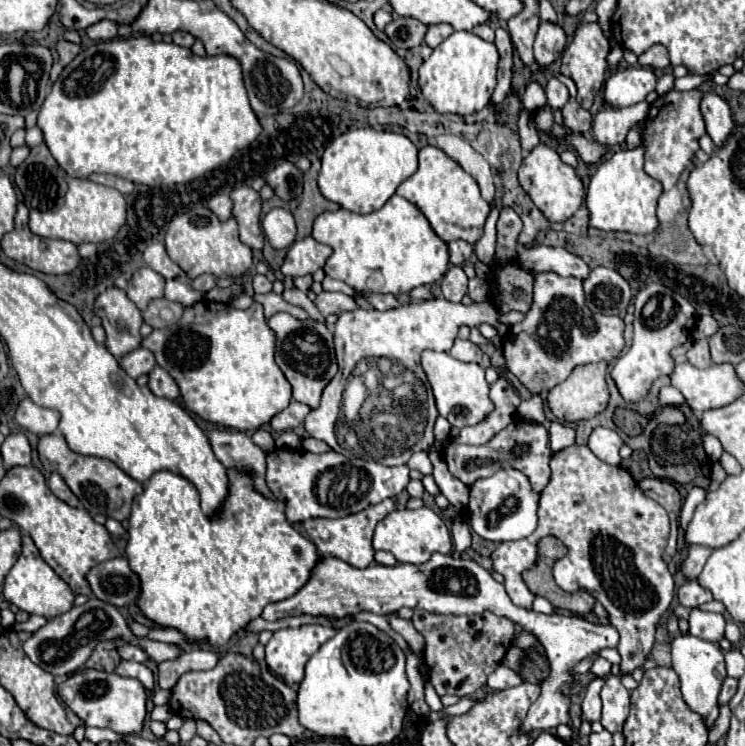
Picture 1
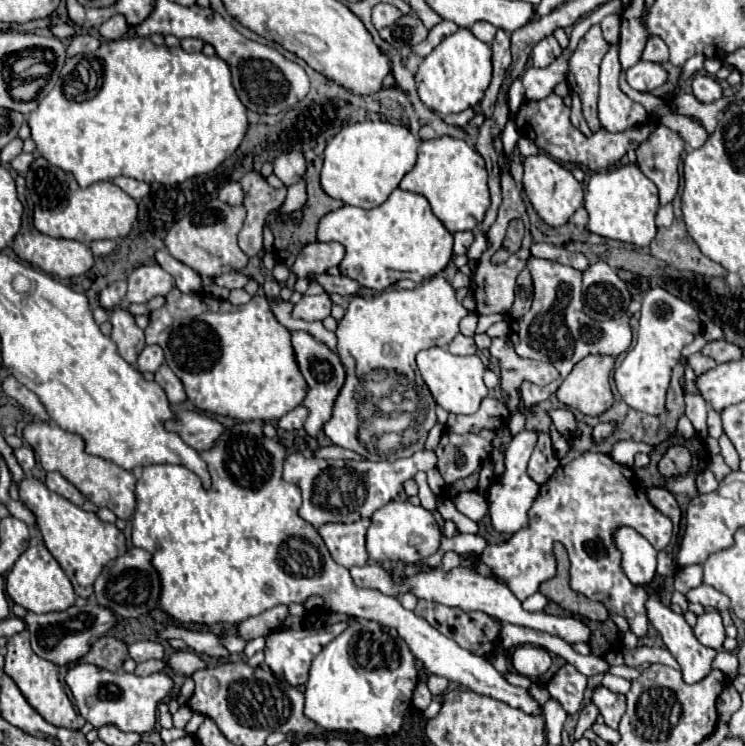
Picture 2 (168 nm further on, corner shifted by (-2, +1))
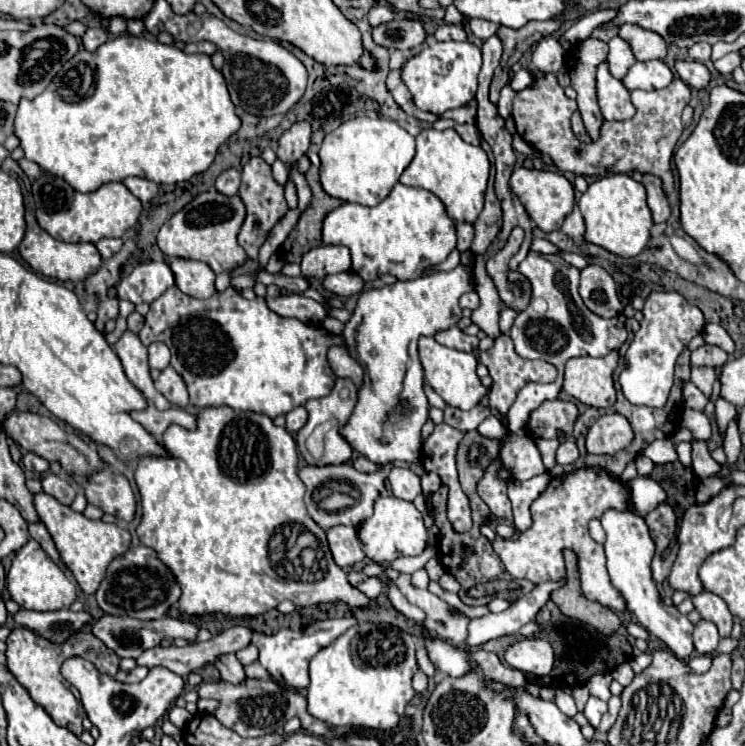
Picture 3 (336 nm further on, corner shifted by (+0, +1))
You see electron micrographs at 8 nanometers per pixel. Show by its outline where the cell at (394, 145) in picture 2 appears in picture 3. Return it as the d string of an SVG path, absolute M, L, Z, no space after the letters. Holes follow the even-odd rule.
M369 116L353 118L323 138L319 148L321 186L329 196L343 202L377 206L399 182L399 176L409 166L413 156L415 138L397 122Z

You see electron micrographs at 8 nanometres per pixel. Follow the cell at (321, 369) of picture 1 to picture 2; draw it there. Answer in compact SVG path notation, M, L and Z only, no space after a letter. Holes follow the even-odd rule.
M293 330L291 332L291 342L293 342L293 352L295 352L295 362L299 366L299 372L303 374L309 390L307 390L307 396L303 400L303 406L309 408L309 418L305 422L305 432L307 436L317 436L323 428L323 424L329 420L331 416L331 408L333 408L333 402L343 386L343 380L345 380L345 370L343 370L343 364L339 360L339 356L329 348L329 346L323 346L323 342L311 338L311 334L307 334L305 330Z

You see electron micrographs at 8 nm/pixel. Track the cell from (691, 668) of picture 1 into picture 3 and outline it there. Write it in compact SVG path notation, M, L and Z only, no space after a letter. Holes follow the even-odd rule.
M605 510L605 514L601 516L601 524L607 532L605 554L607 554L607 568L609 568L613 588L623 596L627 610L639 620L639 624L649 634L663 640L677 658L687 660L695 650L693 636L691 636L693 624L675 606L665 606L657 588L655 588L655 582L651 578L651 560L653 560L655 544L649 536L645 520L629 510L627 512Z

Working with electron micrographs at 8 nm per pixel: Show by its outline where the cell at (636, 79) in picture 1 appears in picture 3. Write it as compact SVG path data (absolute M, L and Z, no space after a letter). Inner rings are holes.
M647 60L635 62L623 78L623 84L627 90L657 90L669 86L671 80L673 72L663 60Z

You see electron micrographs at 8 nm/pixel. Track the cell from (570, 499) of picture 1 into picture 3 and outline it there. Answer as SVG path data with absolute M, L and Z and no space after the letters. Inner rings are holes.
M581 468L575 470L561 480L555 480L547 486L547 490L531 504L531 516L533 526L527 532L517 534L515 538L497 538L493 542L493 550L499 554L501 562L505 564L505 570L513 578L527 578L533 584L541 584L547 580L559 580L565 572L565 560L563 550L569 548L579 558L579 574L583 584L583 594L599 602L603 606L609 606L613 610L625 610L625 602L621 594L611 586L607 566L605 566L605 552L603 546L597 544L587 530L587 522L591 518L601 518L601 514L607 508L617 510L629 510L629 490L623 482L613 478L611 474L603 472L601 468Z

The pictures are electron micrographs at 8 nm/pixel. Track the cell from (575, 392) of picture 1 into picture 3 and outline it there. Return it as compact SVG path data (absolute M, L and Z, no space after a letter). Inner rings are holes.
M613 350L605 358L571 358L565 366L563 390L579 402L593 408L615 404L613 370L617 368L619 352Z

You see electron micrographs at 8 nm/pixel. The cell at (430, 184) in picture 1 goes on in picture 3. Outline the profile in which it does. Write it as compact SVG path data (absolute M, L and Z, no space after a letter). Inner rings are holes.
M425 128L417 136L417 154L401 174L401 184L425 188L441 198L455 222L475 222L483 208L483 196L489 178L489 158L481 146L465 142L453 128Z

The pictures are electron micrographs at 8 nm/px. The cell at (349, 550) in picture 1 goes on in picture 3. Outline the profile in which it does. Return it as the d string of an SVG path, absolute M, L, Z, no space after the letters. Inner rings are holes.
M335 526L327 530L327 538L329 538L329 548L337 566L343 568L343 566L353 566L357 562L363 562L365 554L361 550L357 528Z

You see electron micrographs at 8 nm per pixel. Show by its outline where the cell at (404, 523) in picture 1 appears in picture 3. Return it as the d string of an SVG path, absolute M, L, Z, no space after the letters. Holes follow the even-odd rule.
M381 494L377 498L377 502L373 504L373 516L367 518L357 534L359 540L363 544L363 552L369 560L377 562L377 564L389 564L399 556L417 556L425 550L427 546L427 528L423 524L421 512L405 500L399 500L395 496L389 494Z

